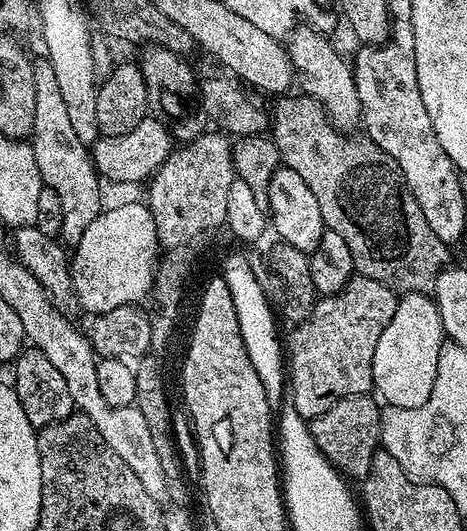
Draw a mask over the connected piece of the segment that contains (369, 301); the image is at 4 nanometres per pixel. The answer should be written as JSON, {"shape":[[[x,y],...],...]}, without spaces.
{"shape":[[[355,276],[337,294],[318,297],[313,306],[311,316],[307,320],[296,323],[287,334],[287,382],[291,387],[291,405],[303,419],[323,416],[331,404],[343,400],[347,396],[369,394],[374,389],[372,380],[372,360],[379,336],[390,324],[395,315],[398,295],[391,288],[379,284],[379,280]]]}

